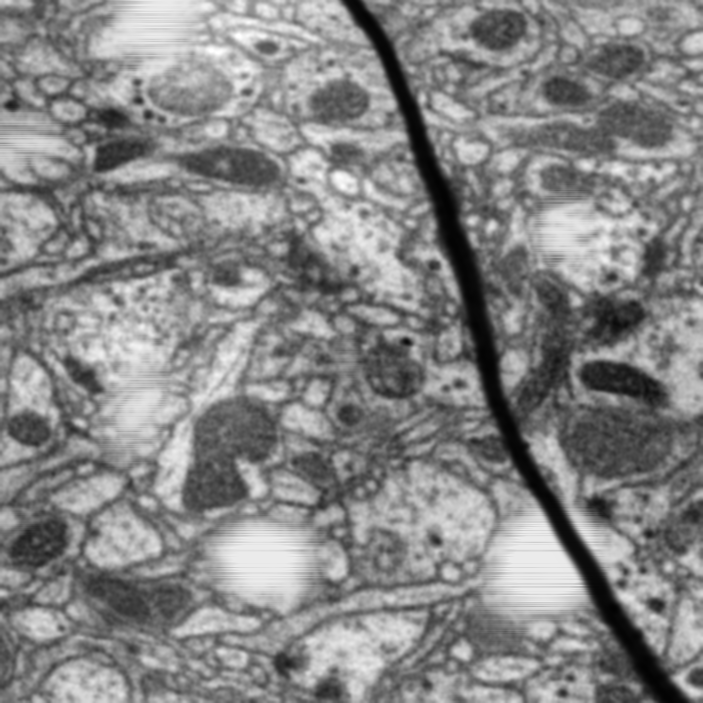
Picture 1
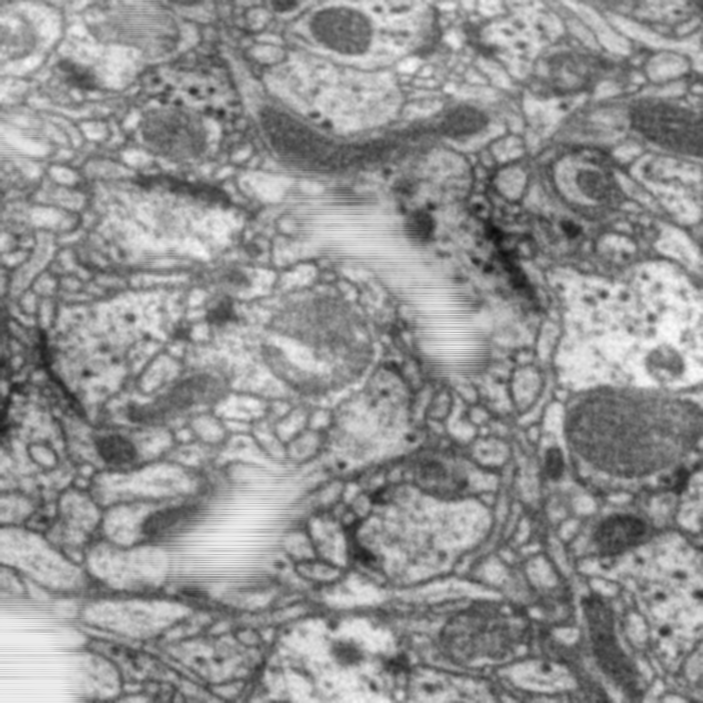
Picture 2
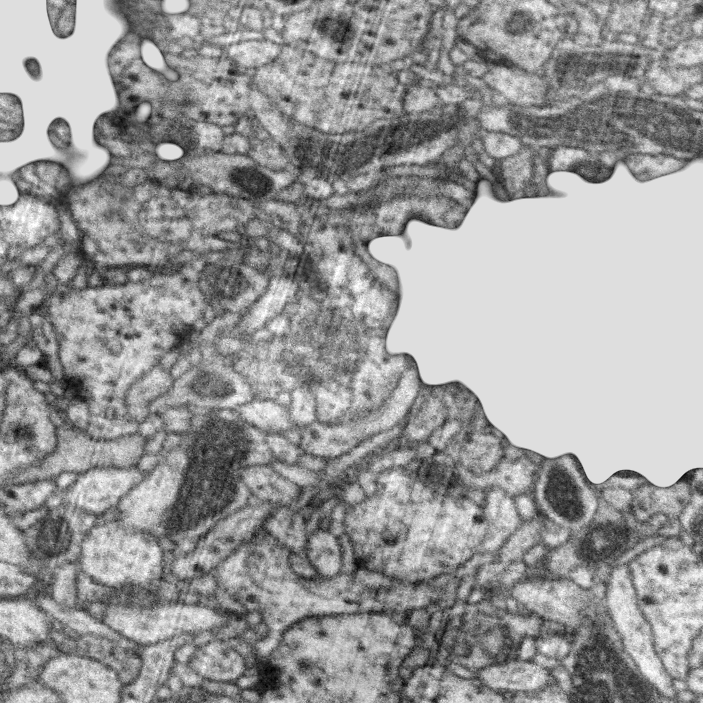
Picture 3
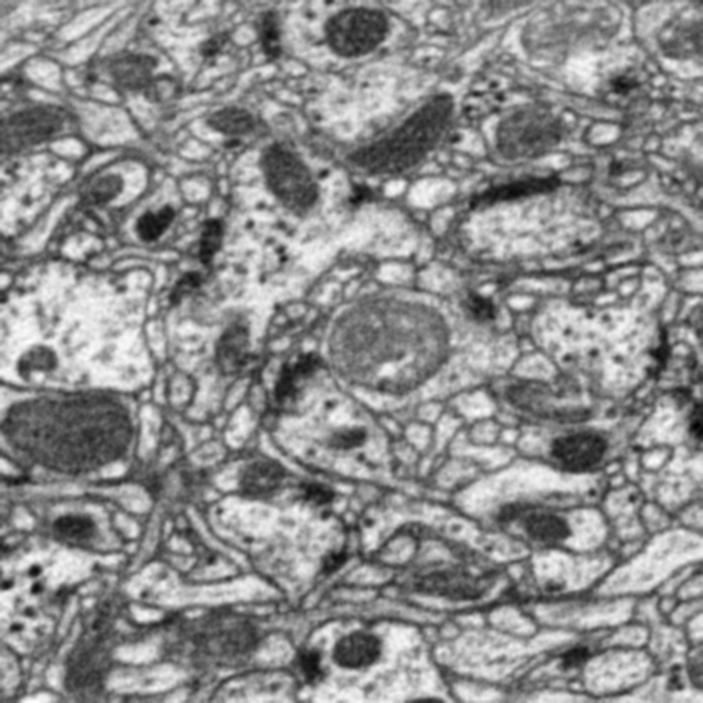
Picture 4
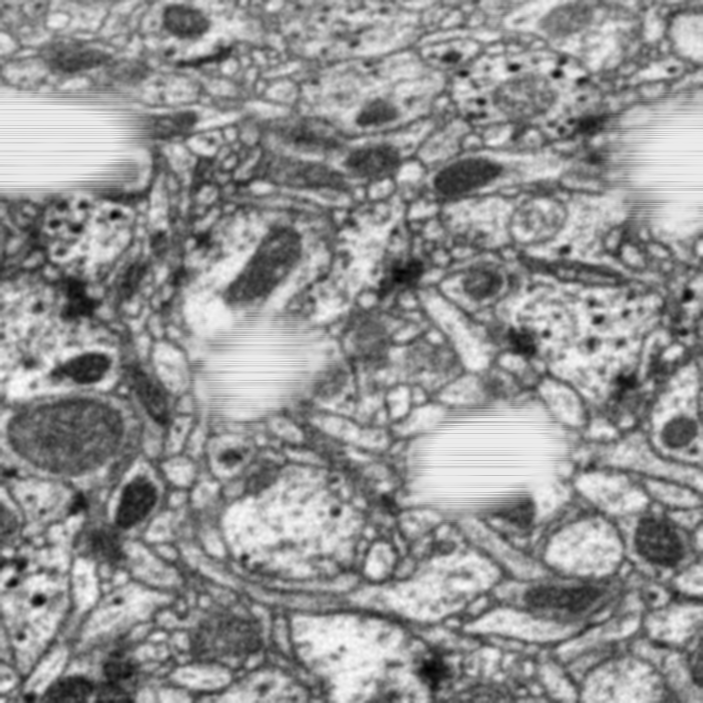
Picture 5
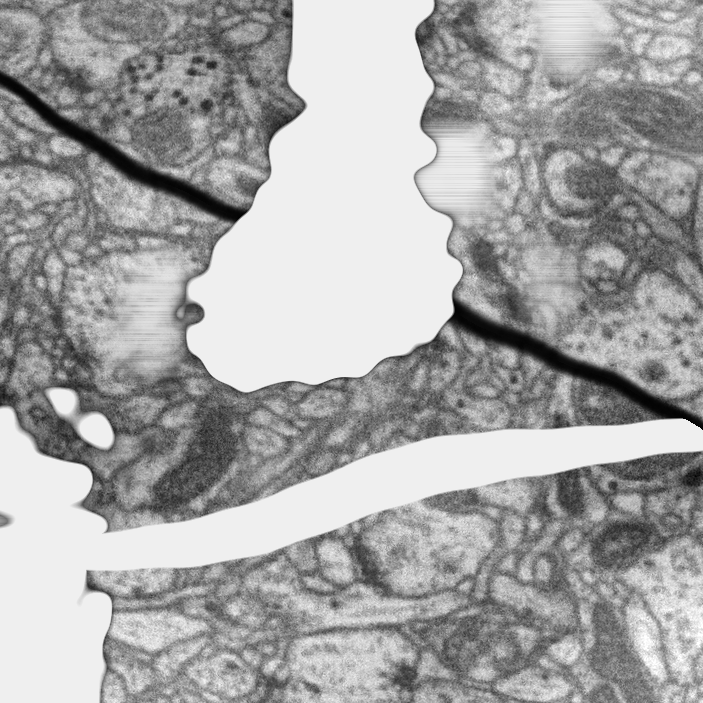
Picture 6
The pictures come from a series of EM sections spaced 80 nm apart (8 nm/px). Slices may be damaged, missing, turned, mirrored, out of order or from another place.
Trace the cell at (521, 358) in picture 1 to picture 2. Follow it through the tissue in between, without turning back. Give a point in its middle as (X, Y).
(527, 383)

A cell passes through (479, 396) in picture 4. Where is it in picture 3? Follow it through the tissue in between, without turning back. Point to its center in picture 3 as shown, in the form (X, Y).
(266, 415)

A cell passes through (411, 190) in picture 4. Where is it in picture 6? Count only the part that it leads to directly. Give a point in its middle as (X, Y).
(230, 176)

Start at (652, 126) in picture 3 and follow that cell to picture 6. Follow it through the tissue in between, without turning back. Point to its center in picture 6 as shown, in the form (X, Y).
(640, 116)

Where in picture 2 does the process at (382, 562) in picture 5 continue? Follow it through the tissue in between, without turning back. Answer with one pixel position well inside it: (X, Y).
(330, 539)

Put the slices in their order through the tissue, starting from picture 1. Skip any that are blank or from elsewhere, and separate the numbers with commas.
1, 5, 3, 6, 2, 4

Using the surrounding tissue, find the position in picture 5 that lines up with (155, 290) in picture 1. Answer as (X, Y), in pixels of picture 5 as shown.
(555, 294)

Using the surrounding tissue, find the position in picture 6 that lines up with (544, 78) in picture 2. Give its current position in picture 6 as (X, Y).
(539, 71)

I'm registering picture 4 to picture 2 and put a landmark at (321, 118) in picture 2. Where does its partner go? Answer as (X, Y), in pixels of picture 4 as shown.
(381, 118)

